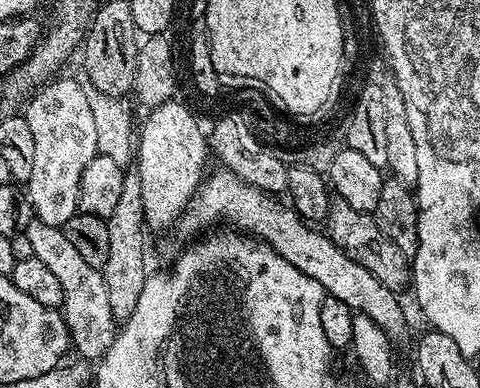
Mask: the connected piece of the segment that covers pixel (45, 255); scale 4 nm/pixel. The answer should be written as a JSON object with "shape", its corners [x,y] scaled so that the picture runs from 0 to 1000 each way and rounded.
{"shape":[[[71,562],[65,564],[52,603],[67,624],[69,660],[92,675],[92,686],[100,686],[100,696],[108,696],[110,714],[125,727],[129,750],[125,802],[138,848],[146,856],[152,905],[156,910],[163,905],[160,915],[179,933],[210,928],[213,915],[233,892],[242,863],[242,822],[225,789],[223,745],[210,698],[175,675],[175,662],[150,637],[150,624],[142,624],[127,588],[100,582]]]}

